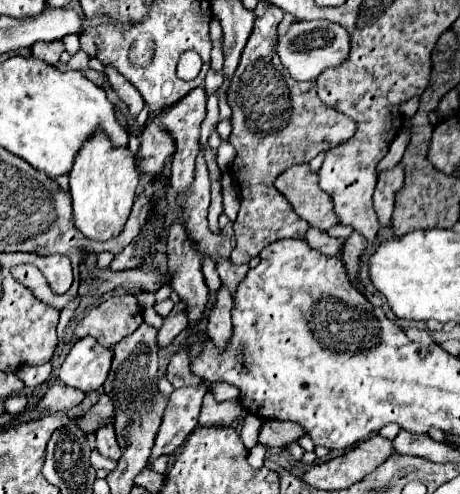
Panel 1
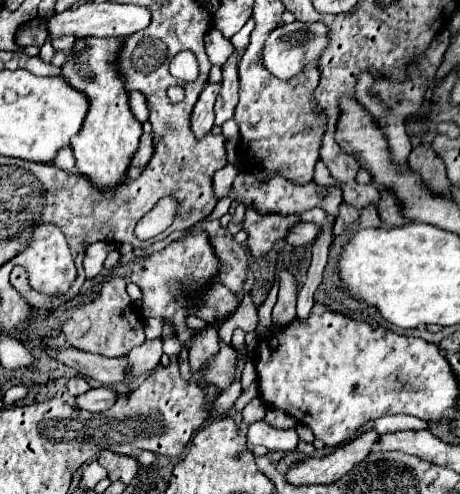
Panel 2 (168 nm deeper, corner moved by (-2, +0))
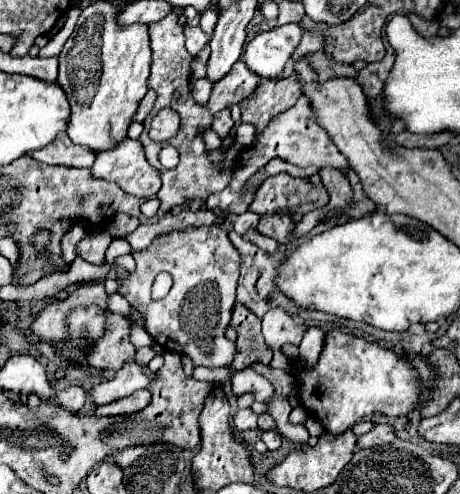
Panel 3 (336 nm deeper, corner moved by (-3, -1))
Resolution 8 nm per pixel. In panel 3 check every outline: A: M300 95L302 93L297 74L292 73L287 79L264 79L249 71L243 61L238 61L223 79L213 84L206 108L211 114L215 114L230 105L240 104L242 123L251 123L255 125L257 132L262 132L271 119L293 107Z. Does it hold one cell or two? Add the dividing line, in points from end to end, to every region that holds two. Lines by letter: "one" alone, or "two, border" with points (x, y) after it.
A: two, border (261, 78), (254, 90), (239, 103)

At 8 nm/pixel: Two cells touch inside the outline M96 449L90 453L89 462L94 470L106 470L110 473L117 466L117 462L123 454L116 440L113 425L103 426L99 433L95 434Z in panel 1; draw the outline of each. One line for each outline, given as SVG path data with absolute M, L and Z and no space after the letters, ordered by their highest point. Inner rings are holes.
M109 424L103 426L99 433L95 434L96 449L102 456L111 458L111 460L119 462L123 454L118 442L116 440L116 433L114 433L113 425Z
M95 449L90 453L89 462L94 470L100 470L101 468L102 470L106 470L108 473L110 473L111 470L114 470L114 468L117 466L116 461L102 456L102 454Z

